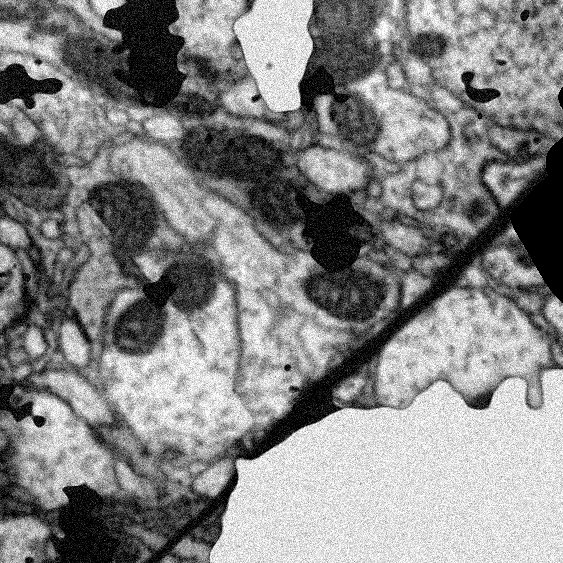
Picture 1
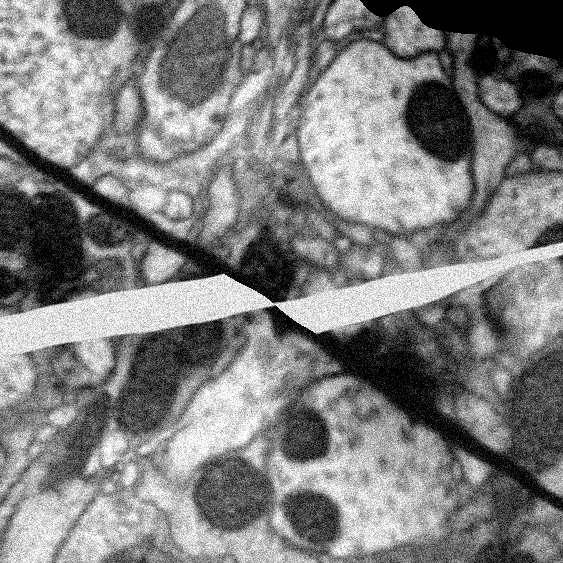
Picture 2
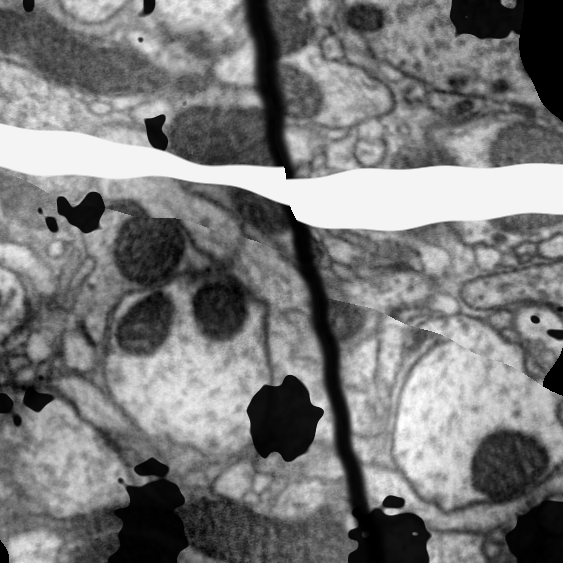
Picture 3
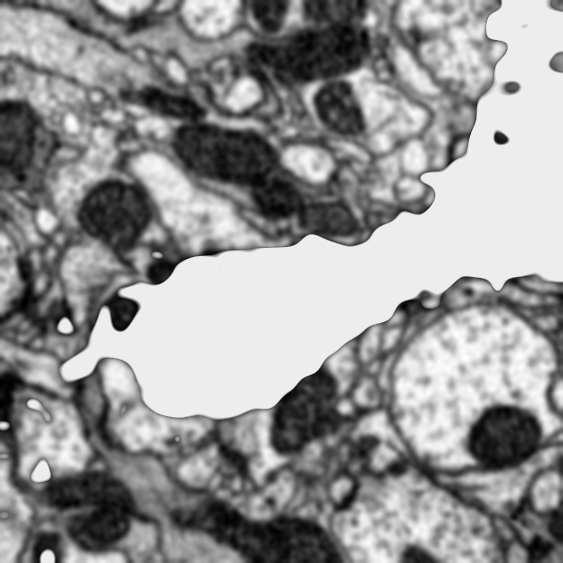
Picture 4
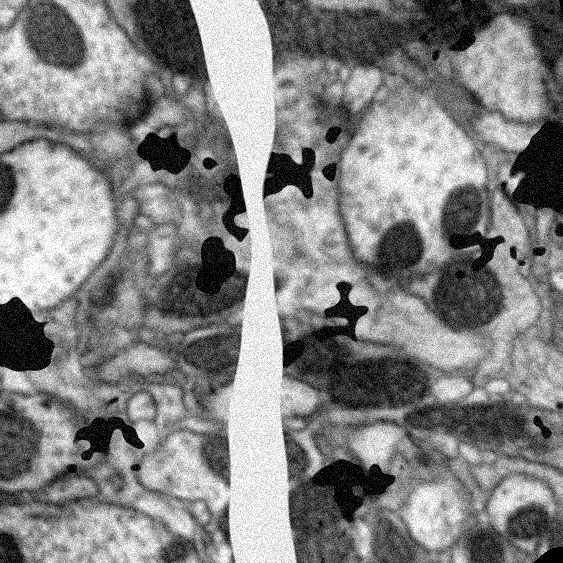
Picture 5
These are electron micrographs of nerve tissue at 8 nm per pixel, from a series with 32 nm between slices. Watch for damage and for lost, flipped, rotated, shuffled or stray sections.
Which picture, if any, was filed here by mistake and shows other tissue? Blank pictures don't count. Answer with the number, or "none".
none

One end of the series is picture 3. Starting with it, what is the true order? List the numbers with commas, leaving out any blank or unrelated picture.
3, 1, 5, 2, 4

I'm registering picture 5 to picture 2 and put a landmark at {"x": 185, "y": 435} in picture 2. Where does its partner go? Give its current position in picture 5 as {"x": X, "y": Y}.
{"x": 432, "y": 356}

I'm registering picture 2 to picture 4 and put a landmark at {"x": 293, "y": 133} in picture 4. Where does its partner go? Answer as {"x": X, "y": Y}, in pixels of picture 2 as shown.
{"x": 131, "y": 271}

